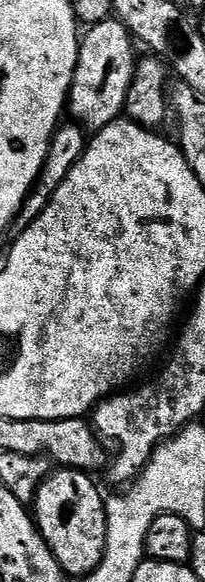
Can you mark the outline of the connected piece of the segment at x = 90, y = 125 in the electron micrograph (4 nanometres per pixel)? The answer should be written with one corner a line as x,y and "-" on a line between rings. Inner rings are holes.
118,20
99,22
82,35
69,95
69,114
91,132
104,130
124,113
137,61
136,43

